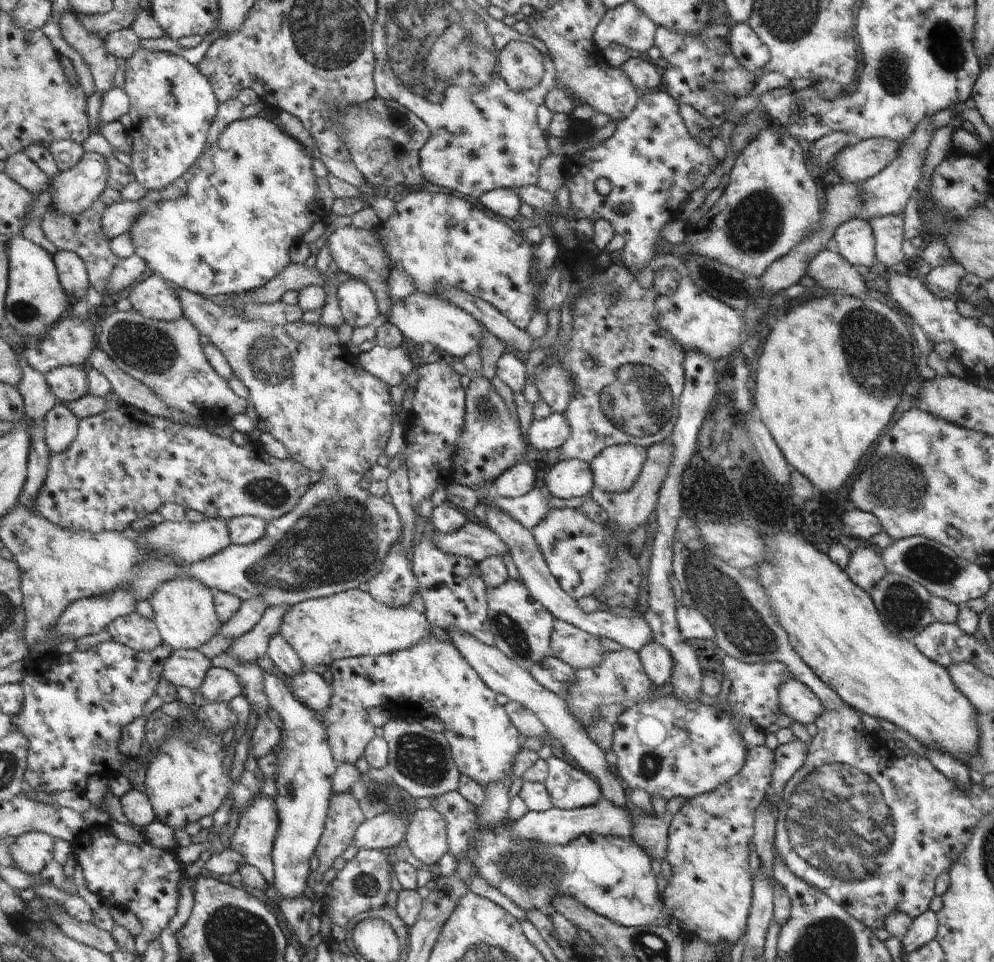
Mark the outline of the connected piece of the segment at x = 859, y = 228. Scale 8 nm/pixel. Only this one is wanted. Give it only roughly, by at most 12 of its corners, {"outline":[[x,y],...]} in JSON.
{"outline":[[867,220],[835,226],[837,256],[873,266],[875,240]]}

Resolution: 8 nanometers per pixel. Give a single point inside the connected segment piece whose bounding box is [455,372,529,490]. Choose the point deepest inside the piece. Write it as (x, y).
(493, 442)

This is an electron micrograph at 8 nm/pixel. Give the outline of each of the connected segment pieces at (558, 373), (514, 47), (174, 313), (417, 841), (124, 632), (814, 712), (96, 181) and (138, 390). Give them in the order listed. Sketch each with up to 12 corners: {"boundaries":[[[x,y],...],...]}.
{"boundaries":[[[557,362],[531,364],[541,398],[563,414],[575,388]],[[527,42],[501,54],[501,76],[527,92],[543,78],[543,54]],[[153,274],[129,294],[133,310],[153,320],[185,316],[179,288]],[[437,810],[413,812],[409,852],[437,866],[451,850],[447,820]],[[139,614],[117,618],[113,642],[151,650],[163,642],[155,622]],[[791,676],[777,686],[779,714],[813,724],[821,704]],[[87,152],[51,188],[55,206],[79,214],[111,186],[111,164]],[[99,346],[87,362],[107,376],[123,404],[149,416],[185,420],[123,372]]]}

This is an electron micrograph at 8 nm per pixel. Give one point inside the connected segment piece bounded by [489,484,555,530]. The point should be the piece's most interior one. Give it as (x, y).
(531, 509)

